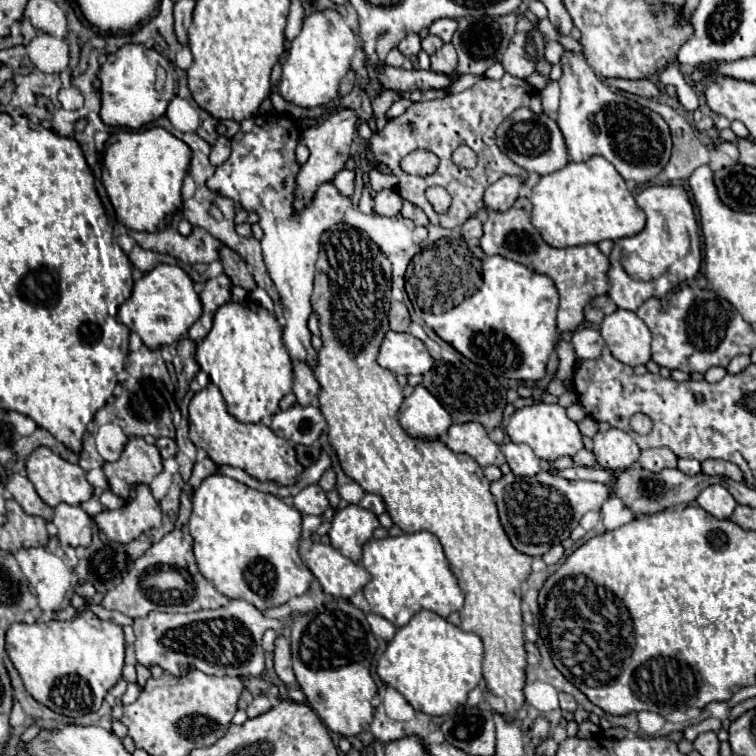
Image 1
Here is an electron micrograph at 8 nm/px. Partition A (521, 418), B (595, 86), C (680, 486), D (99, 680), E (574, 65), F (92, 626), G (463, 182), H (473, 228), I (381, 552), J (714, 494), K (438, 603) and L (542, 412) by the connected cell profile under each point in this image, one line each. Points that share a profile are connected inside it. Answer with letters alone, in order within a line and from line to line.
A L
B E
C
D F
G
H
I K
J

